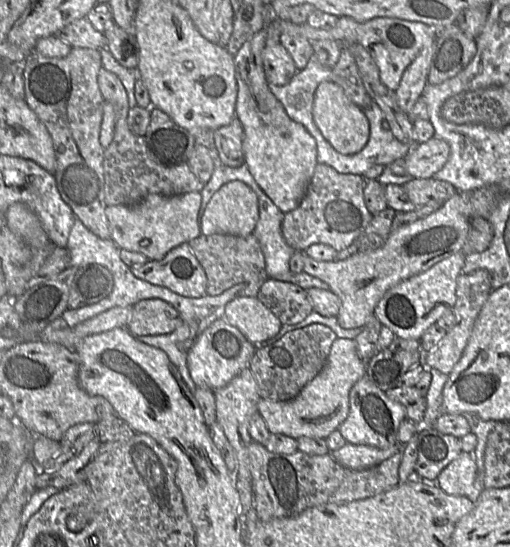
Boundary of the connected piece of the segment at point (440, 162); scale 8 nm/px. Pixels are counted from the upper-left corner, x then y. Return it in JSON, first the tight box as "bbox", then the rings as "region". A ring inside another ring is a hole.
{"bbox":[404,136,449,179],"region":[[[436,136],[417,143],[404,158],[406,174],[414,179],[432,178],[444,167],[449,156],[449,144]]]}

